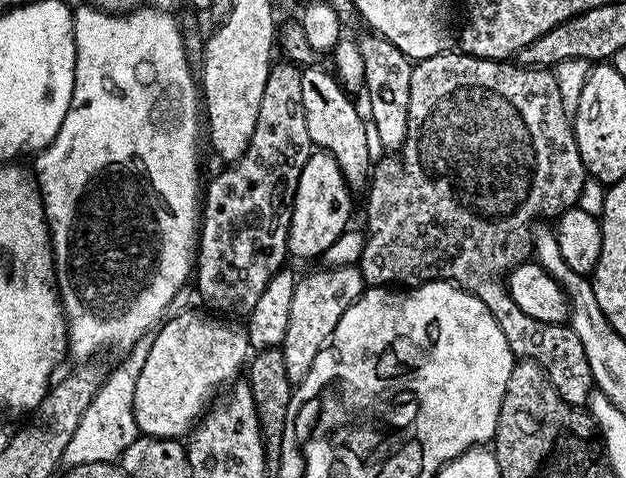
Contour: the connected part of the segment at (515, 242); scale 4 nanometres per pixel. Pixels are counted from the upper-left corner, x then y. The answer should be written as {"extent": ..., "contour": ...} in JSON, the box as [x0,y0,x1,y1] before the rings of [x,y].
{"extent":[357,51,596,407],"contour":[[[461,51],[437,53],[414,65],[412,87],[408,91],[408,129],[400,150],[402,165],[394,158],[397,156],[386,155],[381,158],[383,161],[379,165],[377,162],[373,166],[368,178],[368,192],[365,194],[367,195],[366,226],[364,226],[366,242],[362,258],[357,266],[362,271],[363,282],[370,287],[413,287],[423,285],[425,281],[453,281],[461,289],[467,289],[469,293],[482,300],[484,307],[488,307],[488,311],[492,311],[492,319],[500,323],[500,331],[504,331],[504,339],[508,339],[508,347],[514,352],[515,358],[535,361],[548,375],[552,387],[556,387],[556,391],[569,405],[582,407],[589,402],[596,386],[592,367],[588,367],[588,355],[584,355],[584,343],[580,343],[580,335],[573,333],[569,324],[549,325],[532,319],[532,315],[524,315],[524,311],[516,307],[510,294],[509,284],[504,278],[510,270],[515,269],[531,256],[534,247],[532,226],[535,222],[539,219],[550,219],[546,217],[557,219],[567,209],[577,206],[584,183],[588,180],[588,174],[580,159],[580,151],[574,138],[571,114],[562,102],[560,87],[553,72],[550,69],[511,65],[506,61],[489,61],[483,57],[471,57],[470,54]]]}

